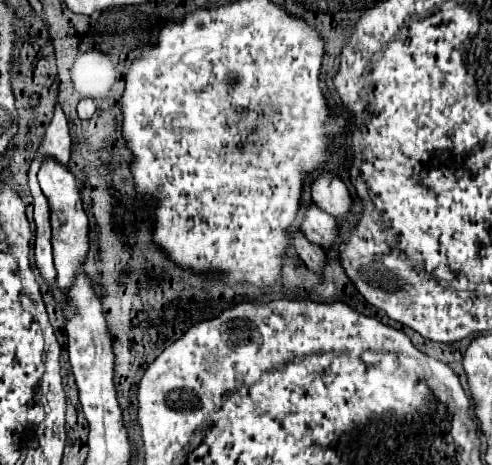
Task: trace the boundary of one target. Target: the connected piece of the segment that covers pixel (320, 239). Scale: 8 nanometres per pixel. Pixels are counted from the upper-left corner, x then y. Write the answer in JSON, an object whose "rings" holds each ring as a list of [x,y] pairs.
{"rings":[[[315,204],[307,208],[301,230],[309,238],[311,244],[321,246],[323,250],[329,250],[335,244],[335,238],[339,234],[337,220],[333,216],[329,216],[327,212],[319,210]]]}

